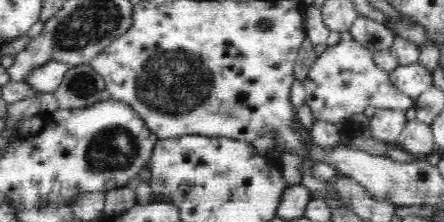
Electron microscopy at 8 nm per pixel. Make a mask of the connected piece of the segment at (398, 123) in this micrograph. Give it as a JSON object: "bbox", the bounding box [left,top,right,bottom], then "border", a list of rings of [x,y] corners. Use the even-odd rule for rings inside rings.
{"bbox":[370,110,407,147],"border":[[[379,110],[370,119],[372,137],[387,147],[395,147],[400,135],[406,130],[407,115],[401,111]]]}

